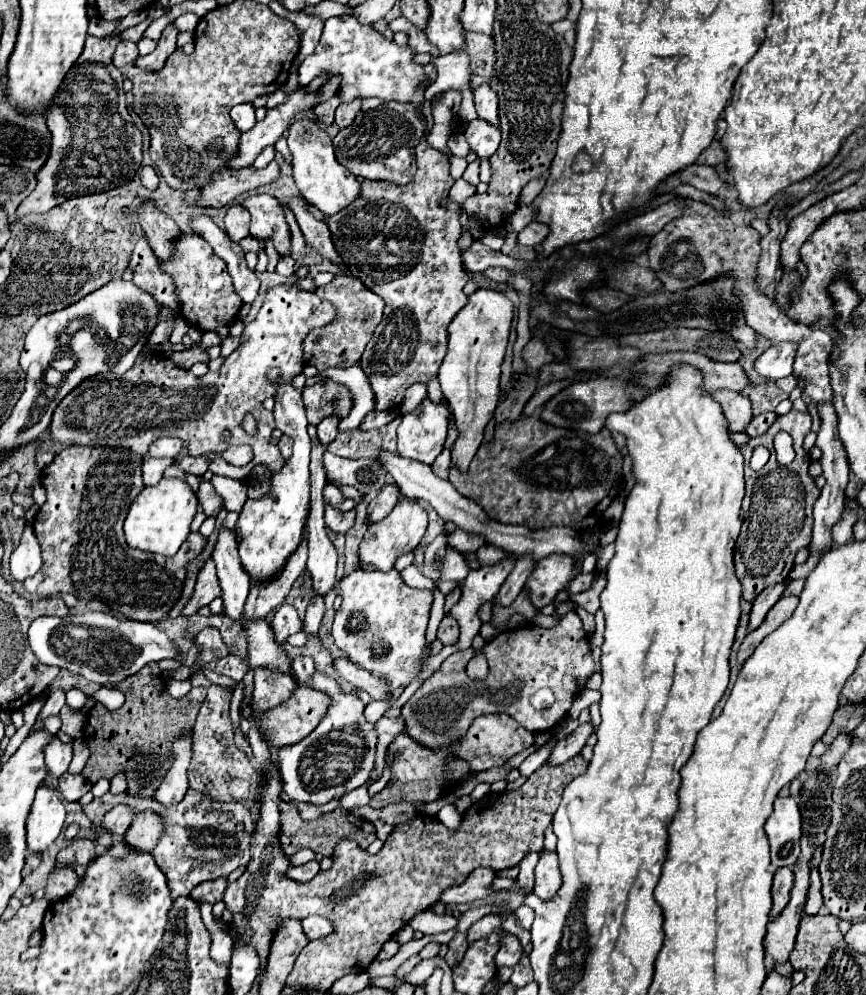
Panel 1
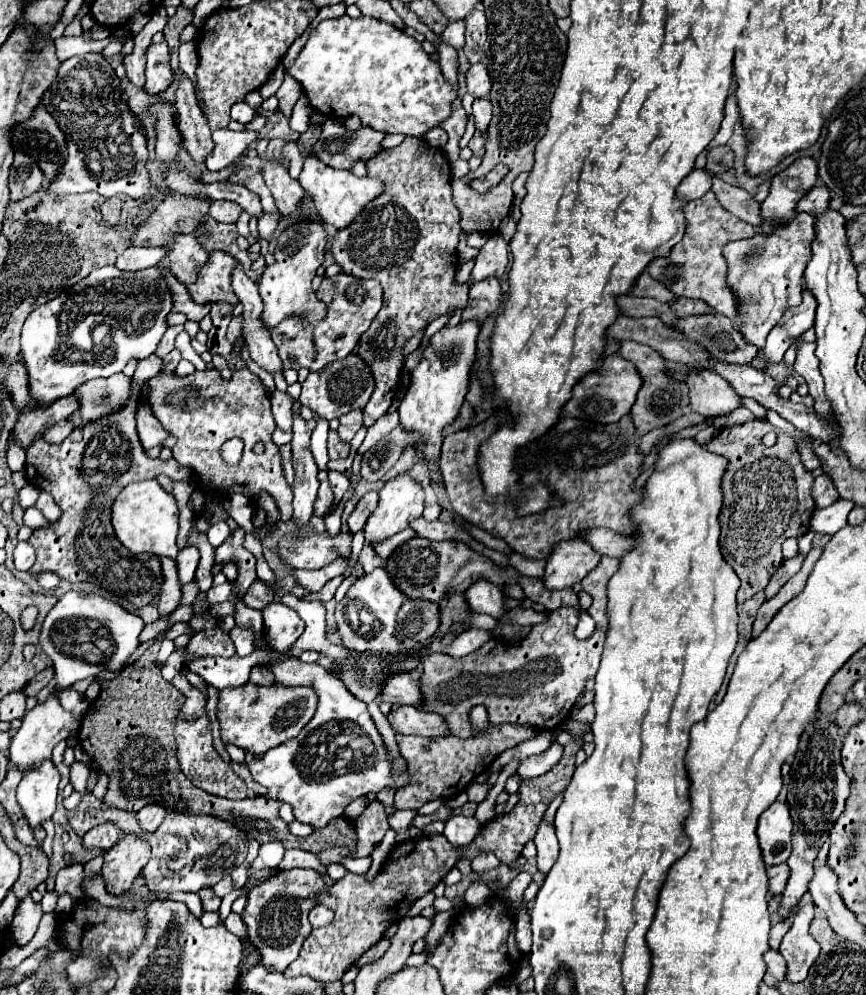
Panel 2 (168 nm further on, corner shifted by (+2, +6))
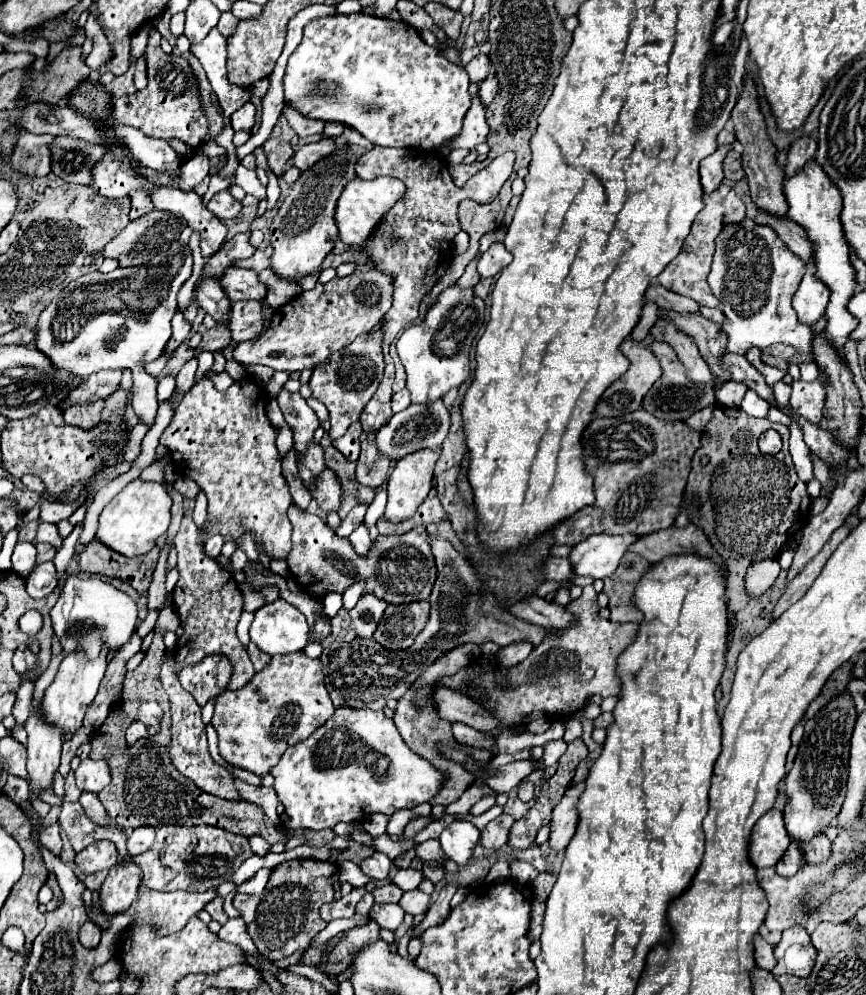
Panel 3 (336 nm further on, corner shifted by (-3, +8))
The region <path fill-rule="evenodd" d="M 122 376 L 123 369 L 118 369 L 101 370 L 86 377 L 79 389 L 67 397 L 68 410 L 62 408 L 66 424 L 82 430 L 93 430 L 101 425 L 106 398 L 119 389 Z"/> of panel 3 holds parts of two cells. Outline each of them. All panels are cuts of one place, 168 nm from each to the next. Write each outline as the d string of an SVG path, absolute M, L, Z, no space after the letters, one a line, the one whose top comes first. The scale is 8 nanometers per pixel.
M123 369L101 370L86 377L79 389L73 390L66 399L68 404L86 404L106 399L119 389Z
M100 399L96 402L86 404L68 404L68 410L64 407L63 419L66 424L71 424L82 430L93 430L94 427L101 425L103 417L101 416L106 399Z

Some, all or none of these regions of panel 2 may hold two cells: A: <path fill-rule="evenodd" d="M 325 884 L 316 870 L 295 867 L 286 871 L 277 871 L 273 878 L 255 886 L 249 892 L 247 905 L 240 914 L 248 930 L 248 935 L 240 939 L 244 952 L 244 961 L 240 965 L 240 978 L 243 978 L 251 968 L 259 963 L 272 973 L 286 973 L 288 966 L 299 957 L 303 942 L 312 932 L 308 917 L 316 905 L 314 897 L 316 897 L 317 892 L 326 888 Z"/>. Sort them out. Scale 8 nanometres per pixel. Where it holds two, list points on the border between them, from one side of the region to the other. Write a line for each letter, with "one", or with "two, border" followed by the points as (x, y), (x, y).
A: two, border (247, 935), (259, 951), (260, 962)

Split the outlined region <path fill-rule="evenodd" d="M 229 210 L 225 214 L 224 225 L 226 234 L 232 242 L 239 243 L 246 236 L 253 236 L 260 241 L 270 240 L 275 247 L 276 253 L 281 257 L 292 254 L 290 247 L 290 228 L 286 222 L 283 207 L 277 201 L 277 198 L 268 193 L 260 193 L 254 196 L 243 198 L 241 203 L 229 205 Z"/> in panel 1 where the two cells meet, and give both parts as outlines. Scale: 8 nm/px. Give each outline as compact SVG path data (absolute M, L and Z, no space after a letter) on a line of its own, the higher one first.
M260 193L243 198L240 204L250 213L251 236L263 242L272 241L276 253L290 256L290 228L277 198Z
M235 202L228 209L224 217L226 234L232 242L239 243L250 235L250 213L242 204Z

